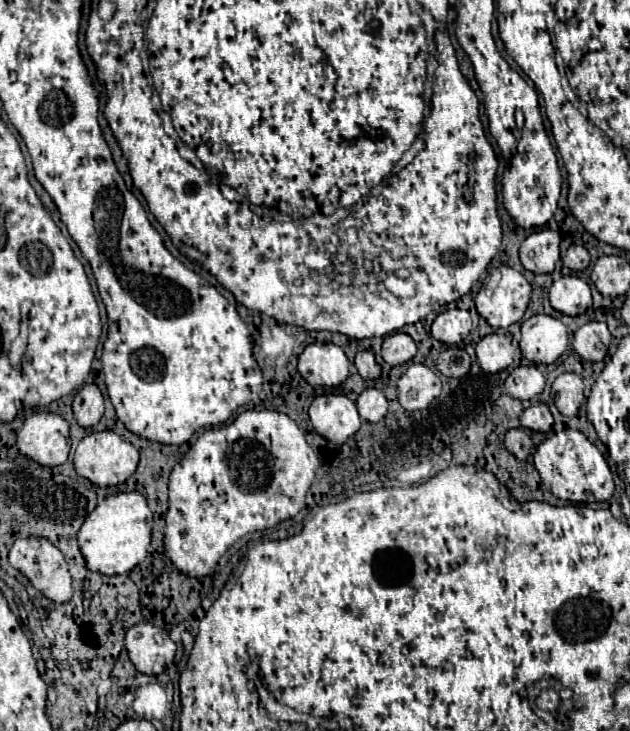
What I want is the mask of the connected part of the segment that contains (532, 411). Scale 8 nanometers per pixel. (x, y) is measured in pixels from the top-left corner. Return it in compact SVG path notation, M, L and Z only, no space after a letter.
M532 402L520 414L520 424L536 432L548 432L552 428L552 412L544 402Z

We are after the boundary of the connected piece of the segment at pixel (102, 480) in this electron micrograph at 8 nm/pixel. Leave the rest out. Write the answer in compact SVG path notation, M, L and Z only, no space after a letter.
M102 430L102 432L90 432L80 440L74 454L74 468L80 476L88 478L96 486L118 486L118 484L124 484L136 472L138 460L140 460L140 454L136 446L132 446L114 430Z

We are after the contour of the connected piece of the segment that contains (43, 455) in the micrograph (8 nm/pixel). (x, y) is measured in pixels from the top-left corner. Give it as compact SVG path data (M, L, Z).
M34 412L24 420L16 444L24 456L42 466L60 466L70 452L70 424L60 414Z

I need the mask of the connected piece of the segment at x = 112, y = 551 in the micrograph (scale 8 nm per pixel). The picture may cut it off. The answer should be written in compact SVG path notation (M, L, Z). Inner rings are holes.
M138 490L106 496L86 518L78 532L78 544L84 554L86 566L92 572L100 572L106 576L128 574L148 554L148 546L152 542L152 524L154 514L148 508L146 498Z

